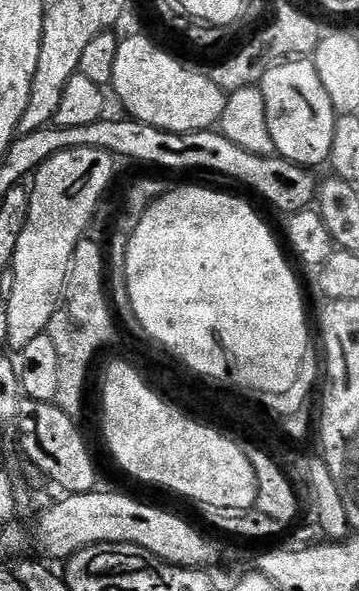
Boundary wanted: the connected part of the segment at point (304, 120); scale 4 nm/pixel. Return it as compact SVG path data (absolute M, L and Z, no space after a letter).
M299 57L273 64L259 79L258 88L264 99L265 120L275 152L281 158L307 169L325 166L330 160L338 114L316 72L314 61Z

